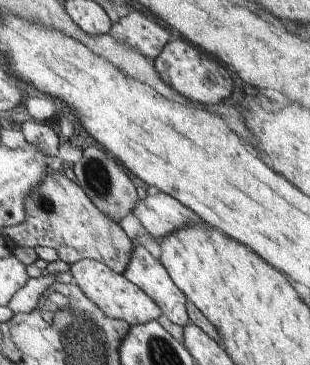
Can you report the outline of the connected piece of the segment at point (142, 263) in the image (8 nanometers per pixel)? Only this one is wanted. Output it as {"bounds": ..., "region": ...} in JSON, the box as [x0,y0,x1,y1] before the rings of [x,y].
{"bounds":[123,246,190,328],"region":[[[137,246],[123,275],[153,300],[168,320],[185,328],[190,323],[187,296],[177,288],[163,264],[143,247]]]}

